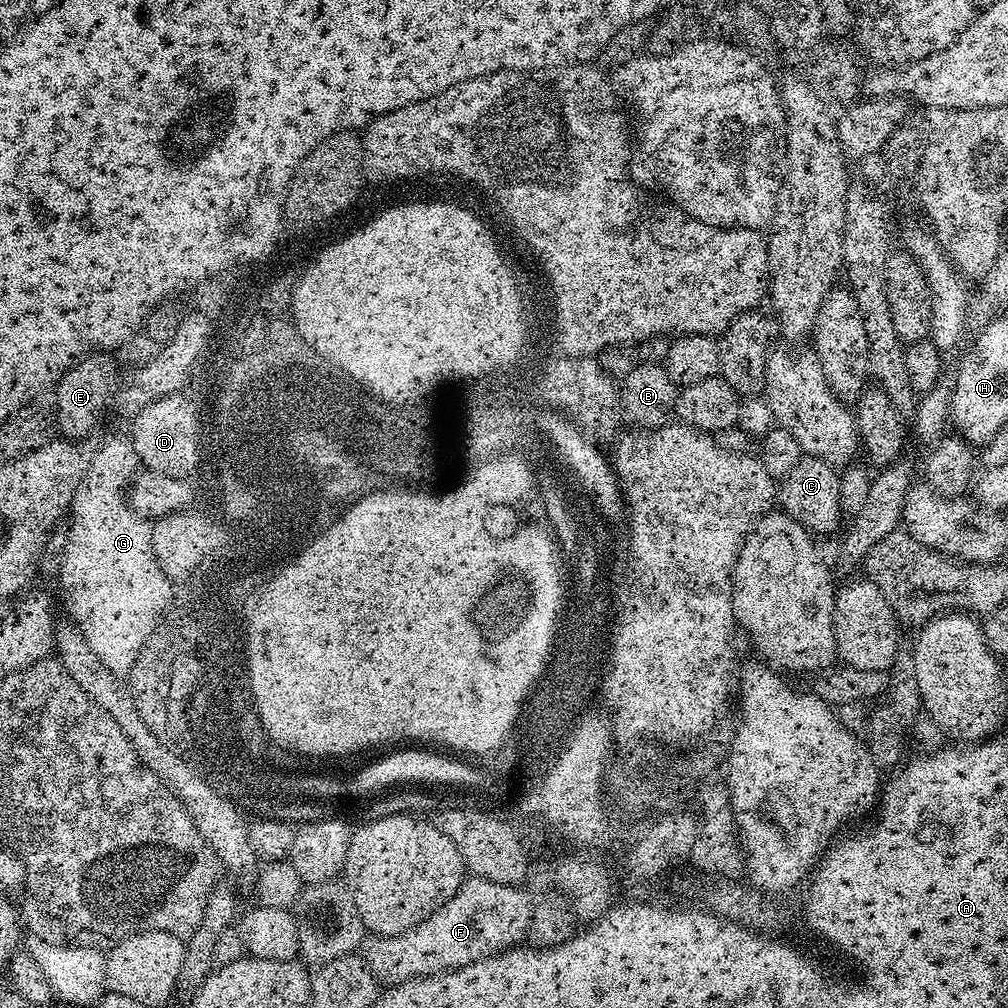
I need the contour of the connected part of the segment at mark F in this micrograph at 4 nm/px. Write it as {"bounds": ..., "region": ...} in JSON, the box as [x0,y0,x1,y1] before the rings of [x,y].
{"bounds":[359,875,534,986],"region":[[[469,875],[454,898],[450,898],[446,906],[434,910],[430,918],[418,922],[418,926],[393,936],[365,935],[359,955],[384,986],[470,966],[470,962],[504,952],[527,937],[534,900],[524,890],[514,884],[490,882],[481,876]]]}

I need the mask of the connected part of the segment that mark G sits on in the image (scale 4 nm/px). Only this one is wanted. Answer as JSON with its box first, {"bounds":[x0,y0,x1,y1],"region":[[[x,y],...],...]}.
{"bounds":[58,439,174,674],"region":[[[131,439],[108,440],[97,452],[91,455],[88,462],[88,469],[86,470],[86,478],[82,478],[82,486],[78,486],[78,490],[72,499],[70,509],[70,546],[66,546],[66,558],[62,562],[58,577],[58,583],[64,587],[64,600],[68,603],[67,615],[79,626],[82,634],[86,634],[86,642],[90,642],[90,647],[94,650],[94,654],[98,654],[98,658],[102,658],[102,662],[106,662],[106,666],[110,666],[110,670],[121,674],[131,672],[134,662],[142,650],[142,646],[151,639],[152,631],[157,628],[162,617],[167,613],[164,611],[167,610],[168,603],[172,600],[172,588],[174,588],[173,581],[168,580],[166,574],[162,574],[162,570],[154,558],[154,550],[152,549],[152,524],[145,517],[139,516],[128,502],[126,493],[131,485],[132,477],[136,475],[137,471],[138,459],[135,449],[132,448]]]}

